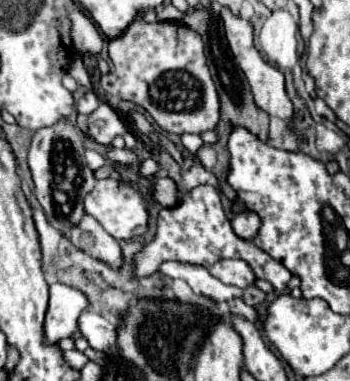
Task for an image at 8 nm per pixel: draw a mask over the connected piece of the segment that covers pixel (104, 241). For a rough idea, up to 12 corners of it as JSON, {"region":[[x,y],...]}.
{"region":[[84,214],[72,226],[76,248],[118,268],[122,250],[92,218]]}

